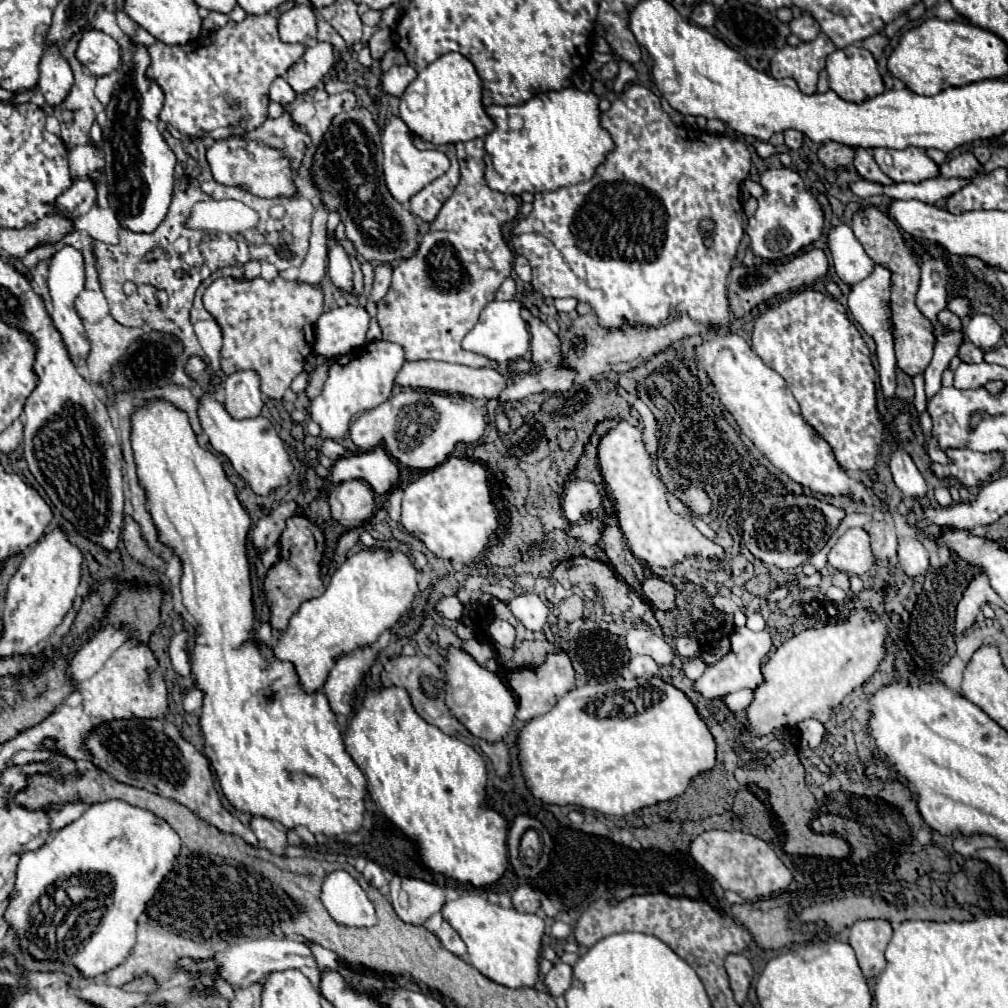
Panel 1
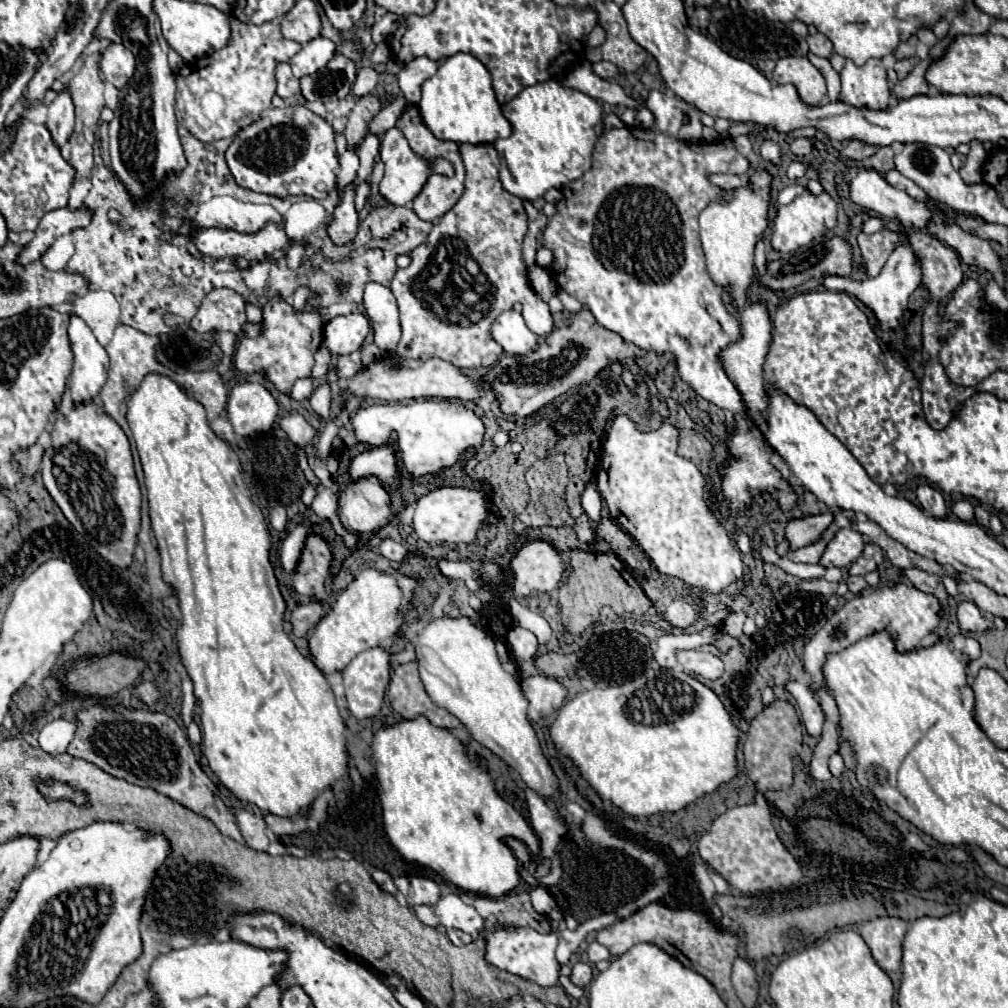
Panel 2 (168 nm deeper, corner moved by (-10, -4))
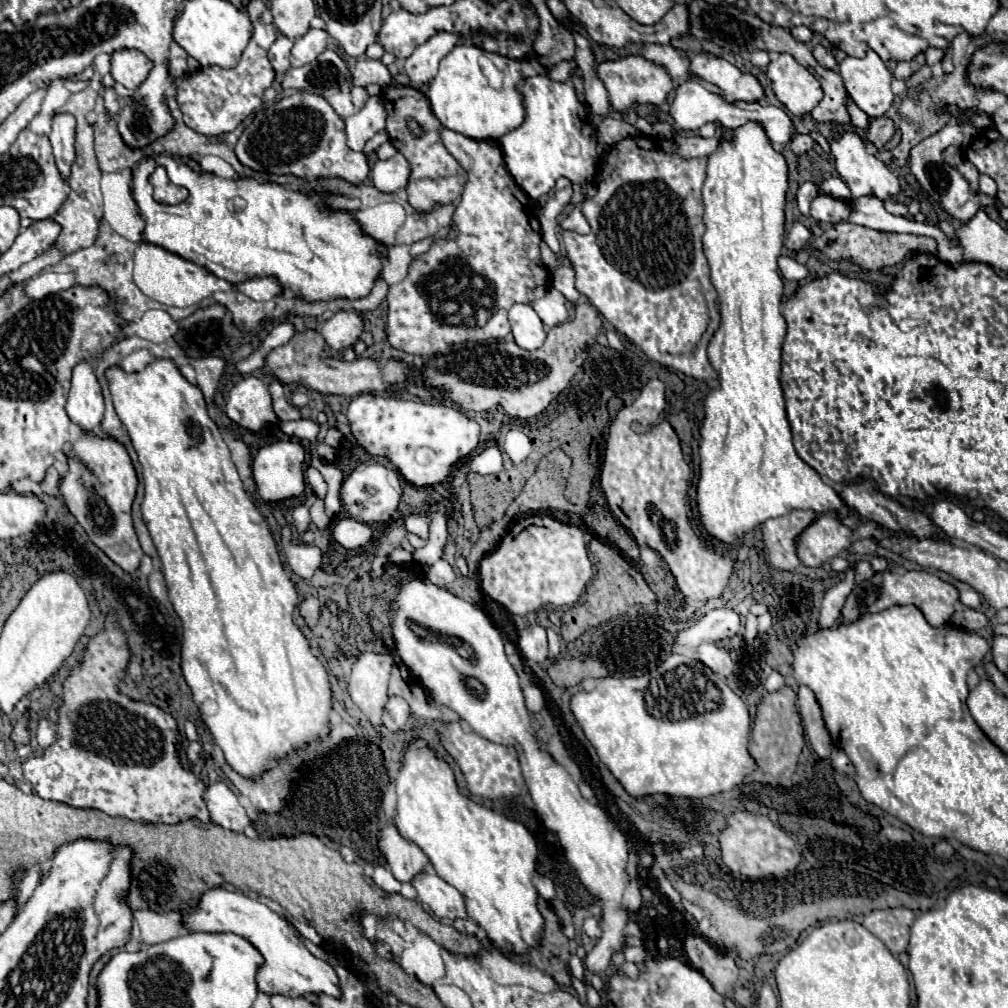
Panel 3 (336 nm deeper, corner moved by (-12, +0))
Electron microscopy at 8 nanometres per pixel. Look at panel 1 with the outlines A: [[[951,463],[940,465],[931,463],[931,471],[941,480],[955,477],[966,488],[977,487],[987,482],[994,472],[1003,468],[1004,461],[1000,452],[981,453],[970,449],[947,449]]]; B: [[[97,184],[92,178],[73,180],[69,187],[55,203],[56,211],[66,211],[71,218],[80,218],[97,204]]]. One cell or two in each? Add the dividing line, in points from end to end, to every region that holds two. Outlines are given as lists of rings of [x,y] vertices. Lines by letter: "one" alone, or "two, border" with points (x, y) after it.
A: one
B: one

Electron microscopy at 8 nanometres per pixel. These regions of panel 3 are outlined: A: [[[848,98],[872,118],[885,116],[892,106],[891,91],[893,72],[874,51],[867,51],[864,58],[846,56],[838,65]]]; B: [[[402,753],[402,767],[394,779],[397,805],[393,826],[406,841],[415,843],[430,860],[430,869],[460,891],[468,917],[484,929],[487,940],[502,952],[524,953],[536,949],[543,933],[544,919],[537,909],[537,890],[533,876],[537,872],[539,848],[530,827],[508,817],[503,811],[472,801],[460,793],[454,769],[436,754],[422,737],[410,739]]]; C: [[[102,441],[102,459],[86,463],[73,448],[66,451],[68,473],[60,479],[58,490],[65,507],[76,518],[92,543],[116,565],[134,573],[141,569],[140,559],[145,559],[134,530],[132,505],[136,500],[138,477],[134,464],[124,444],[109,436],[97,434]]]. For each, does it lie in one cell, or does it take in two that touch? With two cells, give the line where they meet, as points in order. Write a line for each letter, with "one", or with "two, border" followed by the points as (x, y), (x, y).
A: one
B: one
C: one

